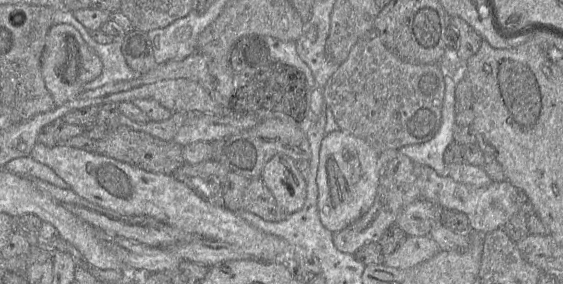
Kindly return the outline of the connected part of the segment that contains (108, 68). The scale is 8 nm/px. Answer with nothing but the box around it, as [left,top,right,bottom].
[81,30,137,91]

